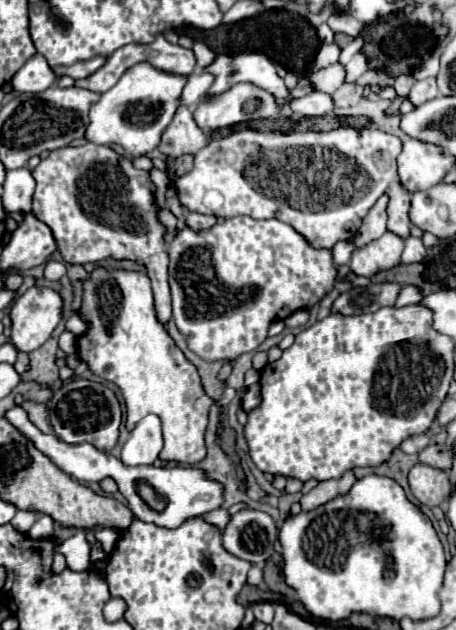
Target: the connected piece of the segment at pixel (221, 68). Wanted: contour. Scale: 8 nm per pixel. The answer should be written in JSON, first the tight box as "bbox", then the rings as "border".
{"bbox":[203,52,291,106],"border":[[[241,52],[235,56],[217,54],[215,60],[203,70],[215,76],[215,82],[207,90],[207,96],[219,96],[239,82],[249,82],[265,88],[267,92],[275,94],[281,106],[291,96],[291,90],[285,86],[283,78],[277,76],[275,64],[259,52]]]}

